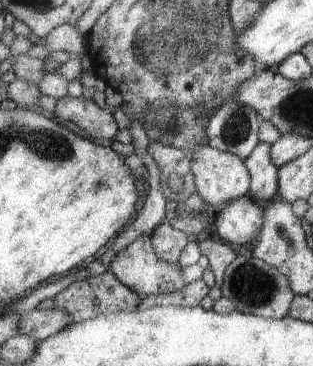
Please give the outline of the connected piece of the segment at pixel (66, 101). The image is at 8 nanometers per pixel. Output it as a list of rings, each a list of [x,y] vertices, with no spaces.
[[[67,95],[60,99],[55,114],[79,126],[95,141],[114,139],[119,131],[112,109],[101,109],[95,101],[82,96],[75,98]]]

